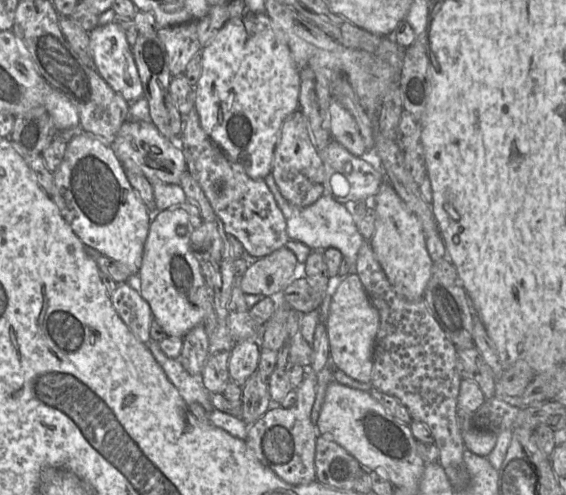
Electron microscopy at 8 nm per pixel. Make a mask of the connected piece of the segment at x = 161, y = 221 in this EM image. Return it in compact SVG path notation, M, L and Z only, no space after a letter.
M173 206L153 214L144 245L138 271L140 294L167 336L183 338L192 328L203 324L212 307L214 291L206 284L201 263L192 252L191 234L194 229L187 211Z

